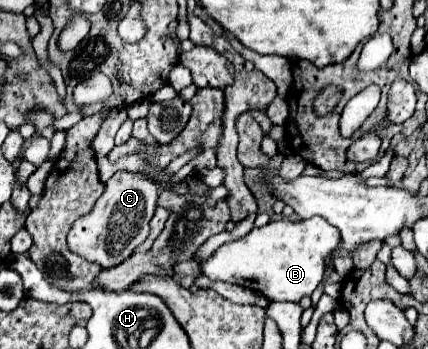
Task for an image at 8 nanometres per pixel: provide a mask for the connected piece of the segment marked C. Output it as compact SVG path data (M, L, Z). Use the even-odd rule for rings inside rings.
M116 173L106 181L106 189L94 203L94 209L74 221L68 233L68 247L72 253L86 261L98 263L104 269L116 267L128 259L134 249L148 237L148 223L154 215L158 199L158 187L148 177L138 177L132 173Z

